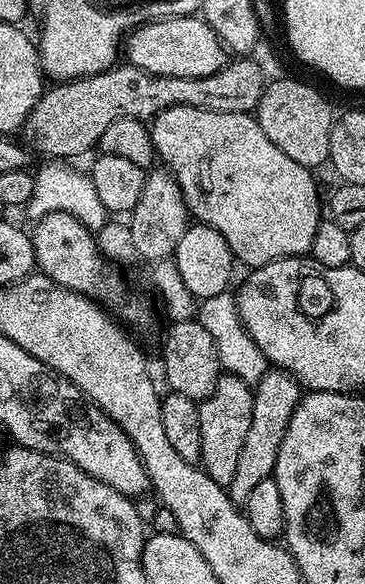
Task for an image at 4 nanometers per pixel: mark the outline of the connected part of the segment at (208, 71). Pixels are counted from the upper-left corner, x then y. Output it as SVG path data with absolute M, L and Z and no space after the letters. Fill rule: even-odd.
M204 17L159 18L139 26L124 39L123 54L128 65L137 66L159 76L211 76L219 72L227 61L227 47L217 39L217 33L207 25Z

